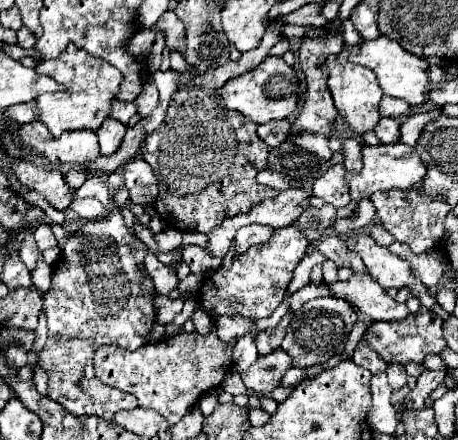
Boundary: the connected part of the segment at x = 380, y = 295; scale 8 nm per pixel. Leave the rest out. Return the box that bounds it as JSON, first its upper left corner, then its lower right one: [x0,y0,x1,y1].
[330,273,410,321]

